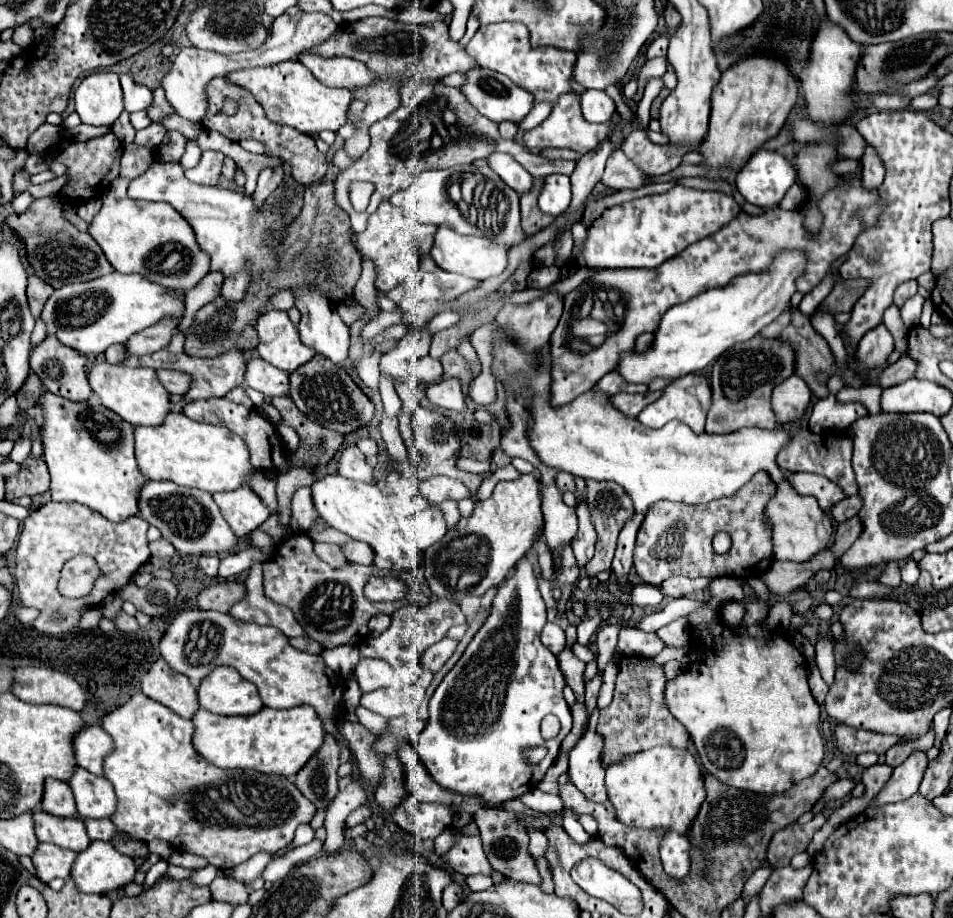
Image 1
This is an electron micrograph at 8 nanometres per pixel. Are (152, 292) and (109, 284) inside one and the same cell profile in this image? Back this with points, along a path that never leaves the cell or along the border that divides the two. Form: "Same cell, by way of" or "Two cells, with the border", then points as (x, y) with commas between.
Same cell, by way of (131, 294)

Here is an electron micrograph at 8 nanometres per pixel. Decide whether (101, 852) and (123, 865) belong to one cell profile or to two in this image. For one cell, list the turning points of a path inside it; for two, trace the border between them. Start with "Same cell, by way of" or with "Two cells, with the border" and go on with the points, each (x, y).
Same cell, by way of (112, 862)

